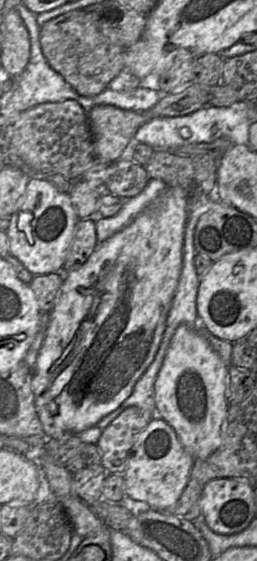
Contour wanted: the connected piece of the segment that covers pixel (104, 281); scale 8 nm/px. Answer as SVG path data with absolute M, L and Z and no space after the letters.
M178 187L167 188L154 204L145 209L126 227L107 240L98 243L80 268L63 276L63 283L50 313L48 329L33 370L32 380L36 411L47 437L59 438L64 434L78 434L92 426L97 426L103 417L116 410L131 395L136 382L153 362L163 338L171 301L182 270L188 203L189 196L185 190Z

